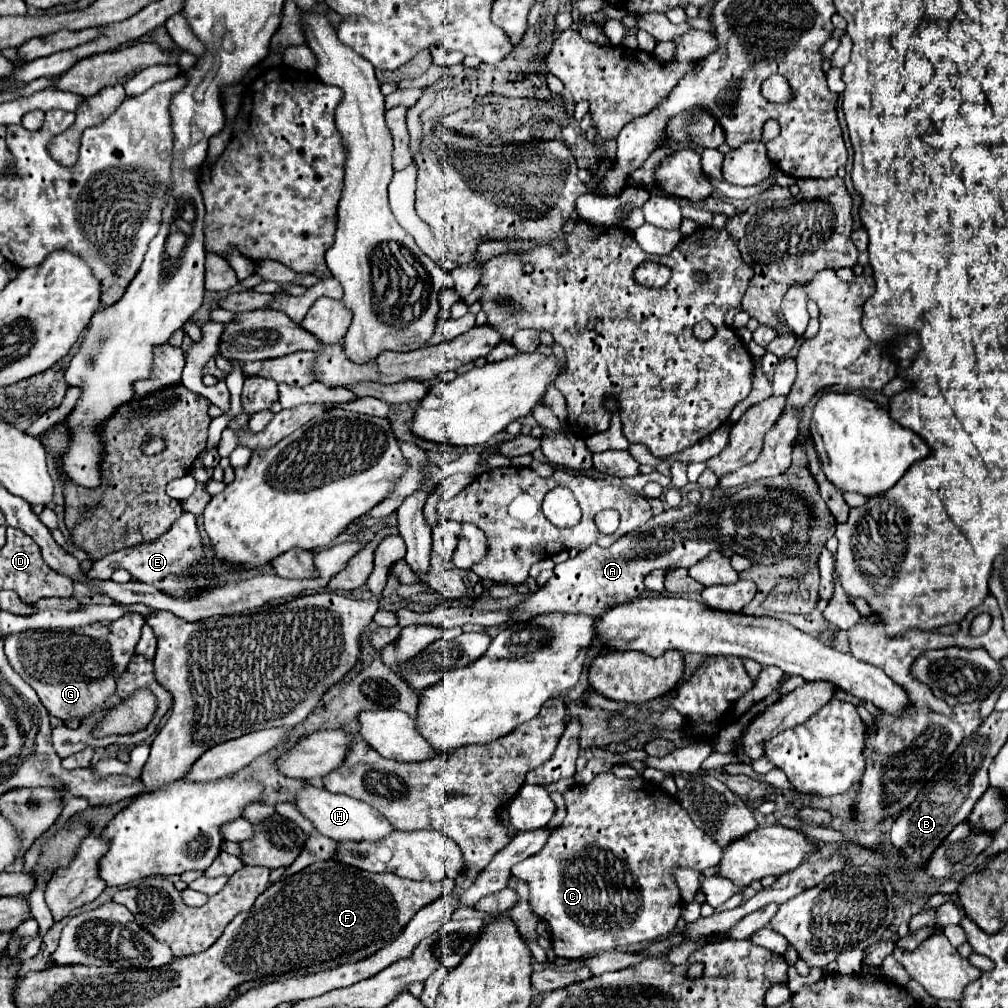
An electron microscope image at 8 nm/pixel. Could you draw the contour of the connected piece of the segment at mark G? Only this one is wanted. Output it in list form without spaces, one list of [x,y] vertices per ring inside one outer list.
[[[127,614],[109,626],[89,624],[69,630],[29,630],[7,636],[5,654],[9,664],[17,668],[21,678],[37,692],[51,716],[63,722],[71,718],[83,720],[89,712],[101,708],[105,698],[115,692],[115,678],[127,670],[143,624],[141,614]]]

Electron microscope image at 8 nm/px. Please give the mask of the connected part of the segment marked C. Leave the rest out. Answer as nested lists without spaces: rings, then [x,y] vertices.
[[[603,772],[591,784],[575,784],[573,788],[569,788],[563,794],[563,798],[565,798],[565,806],[567,806],[565,820],[551,832],[551,836],[549,836],[549,840],[547,840],[547,844],[543,846],[541,852],[537,852],[537,854],[529,856],[527,860],[515,864],[513,870],[511,870],[513,876],[517,876],[517,878],[521,878],[529,884],[529,888],[531,888],[531,894],[529,894],[531,908],[537,912],[537,916],[541,920],[551,924],[551,944],[553,944],[555,954],[561,956],[561,958],[573,960],[573,958],[583,958],[583,956],[595,954],[597,950],[619,950],[619,948],[647,944],[651,940],[667,938],[673,932],[673,928],[675,928],[675,924],[681,916],[681,894],[679,894],[679,888],[677,888],[675,878],[673,878],[673,868],[677,868],[677,866],[695,868],[695,870],[711,868],[721,860],[721,854],[723,854],[721,846],[713,838],[705,836],[705,832],[701,832],[701,828],[697,828],[693,824],[693,820],[689,818],[685,808],[681,808],[681,804],[671,794],[667,794],[659,784],[651,784],[643,776],[617,778],[611,772]]]

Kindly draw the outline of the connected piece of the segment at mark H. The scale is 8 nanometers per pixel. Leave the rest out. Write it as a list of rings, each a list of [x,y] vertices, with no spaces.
[[[309,782],[309,788],[301,788],[301,792],[297,792],[295,806],[315,826],[317,832],[321,832],[323,836],[329,836],[333,840],[371,840],[371,842],[377,842],[383,836],[387,836],[387,832],[393,832],[393,826],[385,820],[385,816],[381,816],[369,804],[355,800],[351,796],[345,796],[345,794],[331,794],[323,786],[317,786],[311,782]]]

